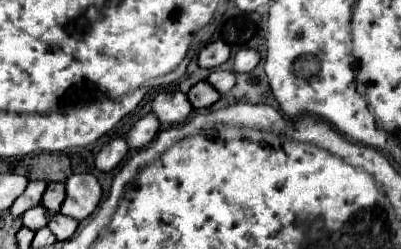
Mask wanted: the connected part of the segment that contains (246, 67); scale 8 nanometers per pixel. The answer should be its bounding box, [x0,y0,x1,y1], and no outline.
[233,48,259,74]

